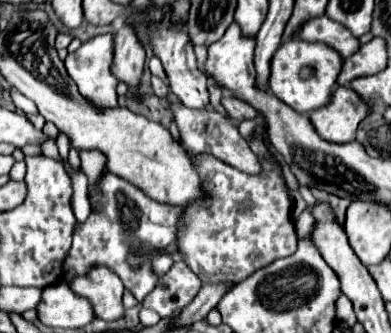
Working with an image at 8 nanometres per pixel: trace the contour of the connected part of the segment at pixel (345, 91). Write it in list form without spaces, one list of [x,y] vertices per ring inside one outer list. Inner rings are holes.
[[[338,86],[330,106],[314,110],[310,120],[322,138],[344,144],[356,140],[356,128],[370,112],[372,106],[358,98],[350,86]]]

